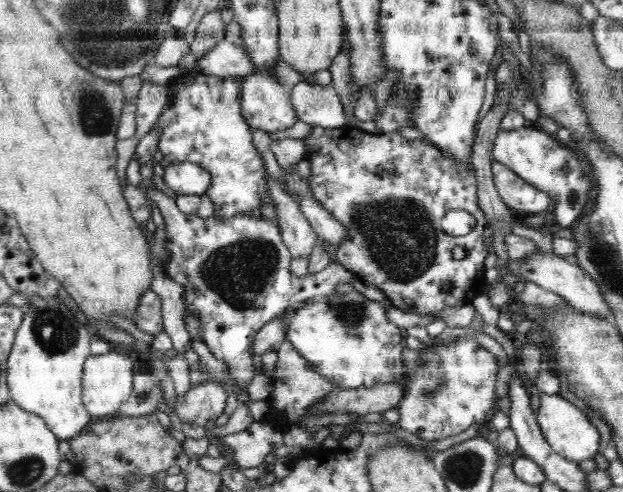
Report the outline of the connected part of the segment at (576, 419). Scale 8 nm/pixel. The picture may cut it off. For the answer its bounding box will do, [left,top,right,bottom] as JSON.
[536,393,601,463]

